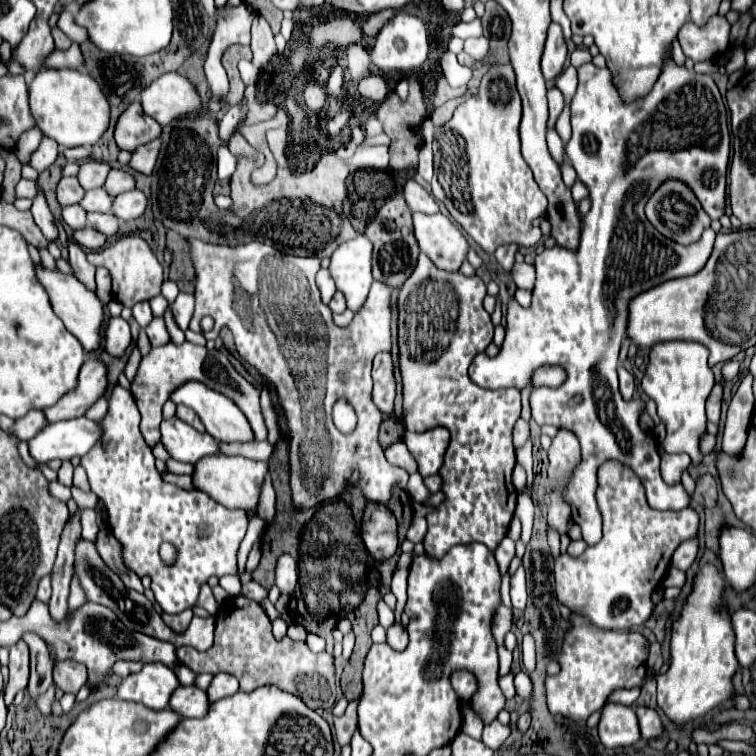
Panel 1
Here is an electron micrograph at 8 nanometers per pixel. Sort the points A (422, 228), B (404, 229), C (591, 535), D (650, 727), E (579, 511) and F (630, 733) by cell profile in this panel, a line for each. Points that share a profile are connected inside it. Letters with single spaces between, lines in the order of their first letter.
A
B
C E
D
F

